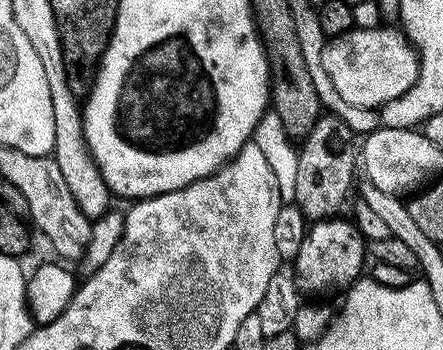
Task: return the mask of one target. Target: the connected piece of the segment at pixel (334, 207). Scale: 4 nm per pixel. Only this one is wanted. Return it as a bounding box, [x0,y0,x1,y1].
[294,114,358,222]

